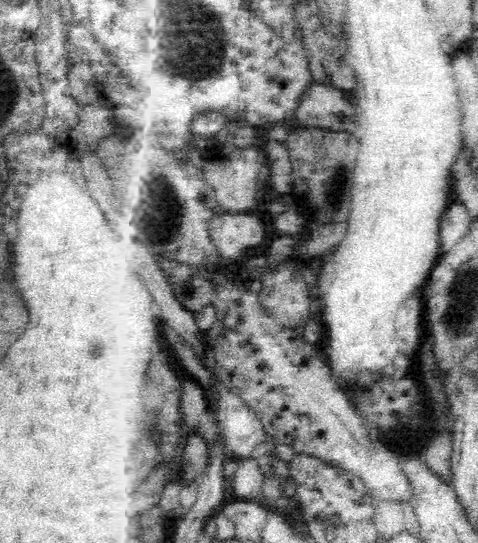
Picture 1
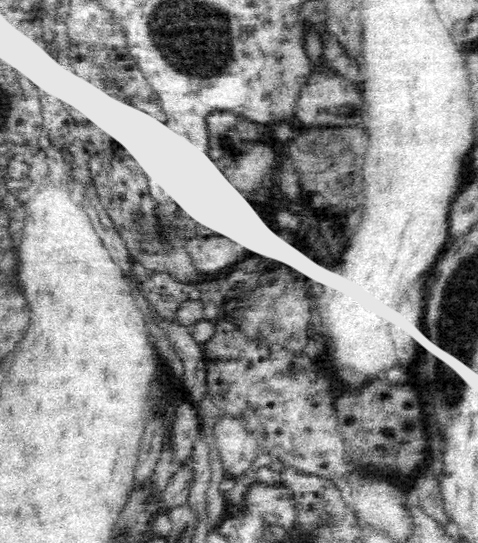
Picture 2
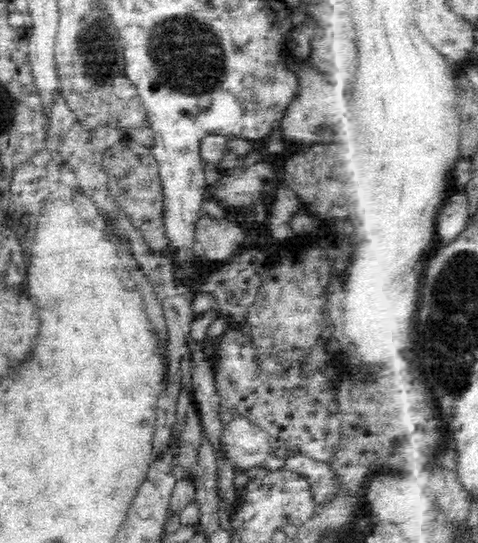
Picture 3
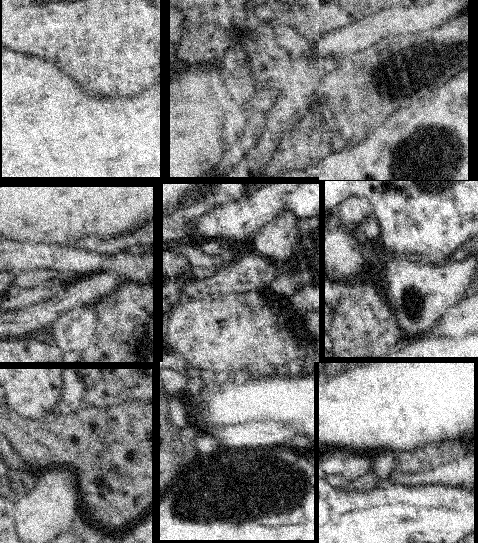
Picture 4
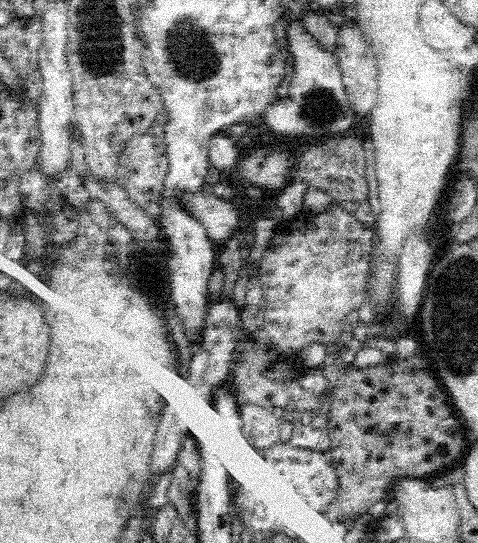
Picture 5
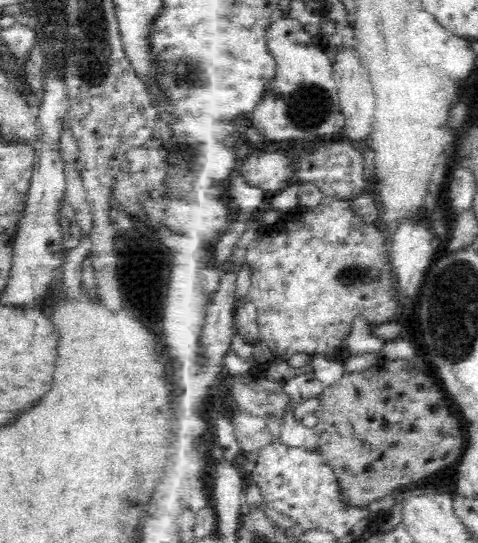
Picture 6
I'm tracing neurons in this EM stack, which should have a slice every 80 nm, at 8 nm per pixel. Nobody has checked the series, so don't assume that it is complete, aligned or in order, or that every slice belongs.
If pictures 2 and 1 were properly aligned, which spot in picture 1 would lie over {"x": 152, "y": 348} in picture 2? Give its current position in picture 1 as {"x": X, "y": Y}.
{"x": 157, "y": 335}

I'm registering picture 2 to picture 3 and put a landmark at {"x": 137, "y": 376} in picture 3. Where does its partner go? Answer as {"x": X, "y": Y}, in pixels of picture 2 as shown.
{"x": 131, "y": 377}

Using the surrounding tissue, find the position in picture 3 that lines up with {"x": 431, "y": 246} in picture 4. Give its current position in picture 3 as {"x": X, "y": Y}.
{"x": 271, "y": 92}

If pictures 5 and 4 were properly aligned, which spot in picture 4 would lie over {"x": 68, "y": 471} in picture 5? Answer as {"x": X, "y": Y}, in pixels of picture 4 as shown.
{"x": 8, "y": 159}

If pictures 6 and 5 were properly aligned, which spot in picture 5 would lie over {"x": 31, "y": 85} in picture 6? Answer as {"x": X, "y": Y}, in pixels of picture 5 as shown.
{"x": 37, "y": 72}

